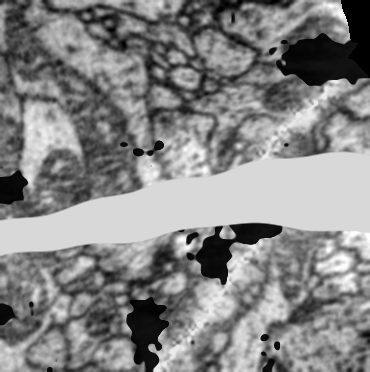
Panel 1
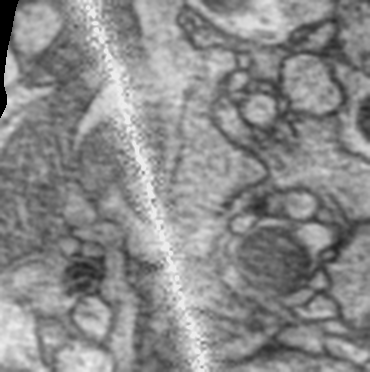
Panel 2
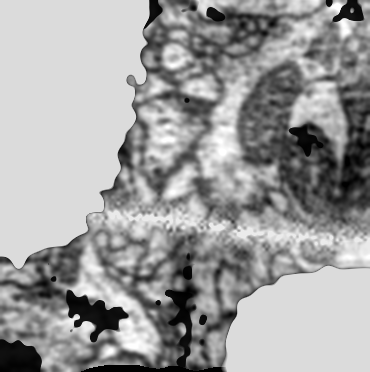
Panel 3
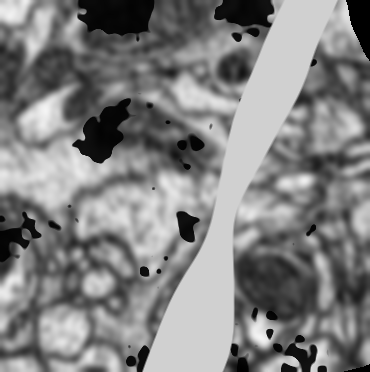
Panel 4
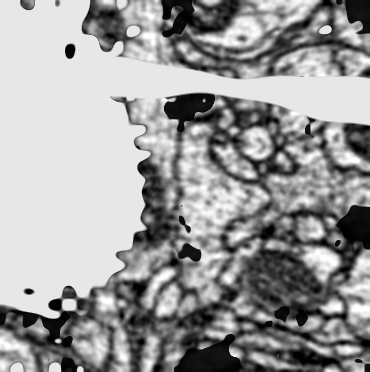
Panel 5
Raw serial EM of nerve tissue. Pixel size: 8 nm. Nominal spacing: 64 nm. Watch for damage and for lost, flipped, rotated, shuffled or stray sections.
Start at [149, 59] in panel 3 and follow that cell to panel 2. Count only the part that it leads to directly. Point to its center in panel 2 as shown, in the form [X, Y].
[282, 131]

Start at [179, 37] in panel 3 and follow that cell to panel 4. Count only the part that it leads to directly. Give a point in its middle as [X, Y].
[76, 252]

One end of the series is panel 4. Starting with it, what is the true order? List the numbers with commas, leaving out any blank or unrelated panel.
4, 5, 2, 1, 3

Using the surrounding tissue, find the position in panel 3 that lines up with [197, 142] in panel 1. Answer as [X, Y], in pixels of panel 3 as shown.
[155, 134]

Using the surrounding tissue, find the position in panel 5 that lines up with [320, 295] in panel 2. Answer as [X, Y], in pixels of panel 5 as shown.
[335, 318]

